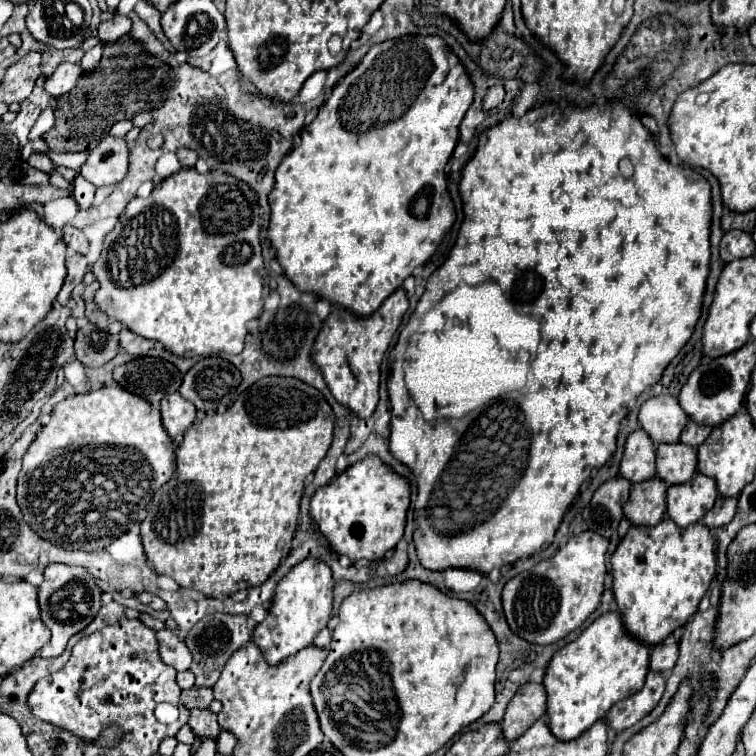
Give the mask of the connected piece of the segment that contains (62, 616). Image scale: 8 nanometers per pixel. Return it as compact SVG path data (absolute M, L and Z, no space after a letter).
M48 564L44 570L44 582L38 588L38 602L42 610L42 620L50 628L52 638L42 648L44 658L60 656L66 648L66 642L82 632L98 614L102 608L102 592L96 584L96 578L80 566L68 566L68 564Z

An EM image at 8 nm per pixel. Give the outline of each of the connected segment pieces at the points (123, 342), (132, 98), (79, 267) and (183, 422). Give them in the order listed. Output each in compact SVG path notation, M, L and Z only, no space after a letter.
M122 328L122 332L120 332L118 338L120 338L120 346L122 346L128 354L132 354L132 356L142 356L142 354L148 352L150 348L154 348L154 340L142 338L142 336L130 332L128 328Z
M130 34L118 38L116 42L104 44L104 54L92 72L84 72L76 86L54 98L54 110L56 110L56 122L42 138L48 144L52 152L90 152L96 142L104 140L110 132L110 128L120 120L132 120L134 114L142 112L144 108L156 108L162 102L162 74L150 78L148 82L136 84L126 74L128 64L142 64L144 60L144 44L140 40L132 40Z
M70 254L66 258L66 268L68 268L68 274L66 274L66 280L64 280L64 286L58 294L58 302L60 304L66 304L70 300L70 294L74 290L74 286L78 286L88 270L88 262L84 256L78 256L78 254Z
M174 392L160 402L160 412L162 412L162 422L174 444L178 446L186 428L194 424L196 418L196 408L190 400L182 398L180 392Z

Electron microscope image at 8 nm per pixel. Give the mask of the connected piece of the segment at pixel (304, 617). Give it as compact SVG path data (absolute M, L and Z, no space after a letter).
M304 558L298 562L278 584L272 608L268 618L256 626L254 642L264 652L268 664L278 664L294 652L300 652L308 644L312 644L314 636L328 624L332 618L332 602L334 602L334 578L332 570L324 560Z

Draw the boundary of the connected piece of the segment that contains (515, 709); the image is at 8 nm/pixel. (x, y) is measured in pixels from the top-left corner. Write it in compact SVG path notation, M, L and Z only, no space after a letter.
M528 682L520 686L516 696L508 704L508 710L502 720L506 740L516 740L538 718L542 718L546 714L546 702L548 702L548 694L546 694L544 684Z

